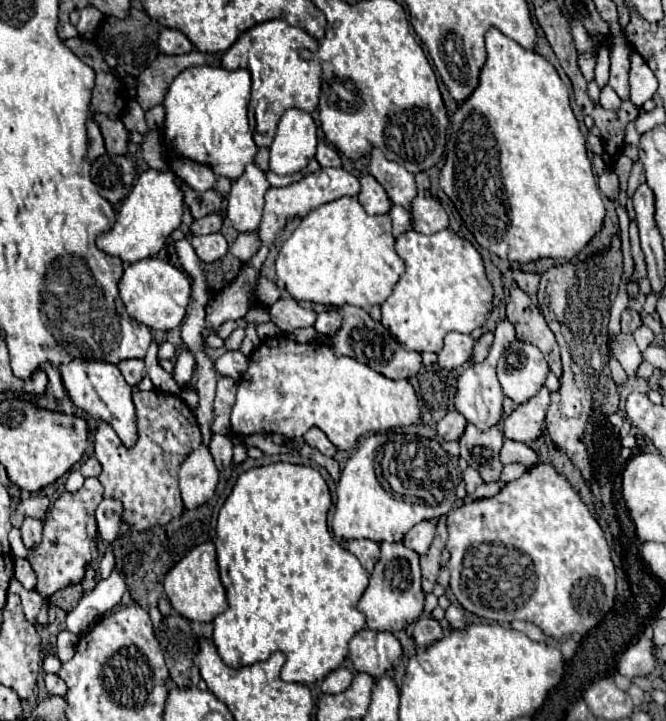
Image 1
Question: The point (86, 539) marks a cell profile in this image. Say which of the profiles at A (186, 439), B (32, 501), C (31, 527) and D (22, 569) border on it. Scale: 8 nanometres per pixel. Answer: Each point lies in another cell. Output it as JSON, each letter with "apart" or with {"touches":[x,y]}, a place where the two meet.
{"A":{"touches":[101,486]},"B":{"touches":[48,511]},"C":{"touches":[41,538]},"D":{"touches":[34,571]}}

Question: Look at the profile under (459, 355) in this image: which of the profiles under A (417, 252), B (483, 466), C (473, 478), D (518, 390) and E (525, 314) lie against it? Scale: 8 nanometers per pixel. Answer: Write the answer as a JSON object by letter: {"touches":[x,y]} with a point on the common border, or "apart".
{"A":{"touches":[450,332]},"B":"apart","C":"apart","D":"apart","E":"apart"}

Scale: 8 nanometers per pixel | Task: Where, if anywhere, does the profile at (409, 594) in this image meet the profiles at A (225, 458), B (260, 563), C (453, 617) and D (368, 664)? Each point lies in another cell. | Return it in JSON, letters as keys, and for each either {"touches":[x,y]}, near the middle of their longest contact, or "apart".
{"A":"apart","B":{"touches":[359,600]},"C":"apart","D":{"touches":[378,630]}}

